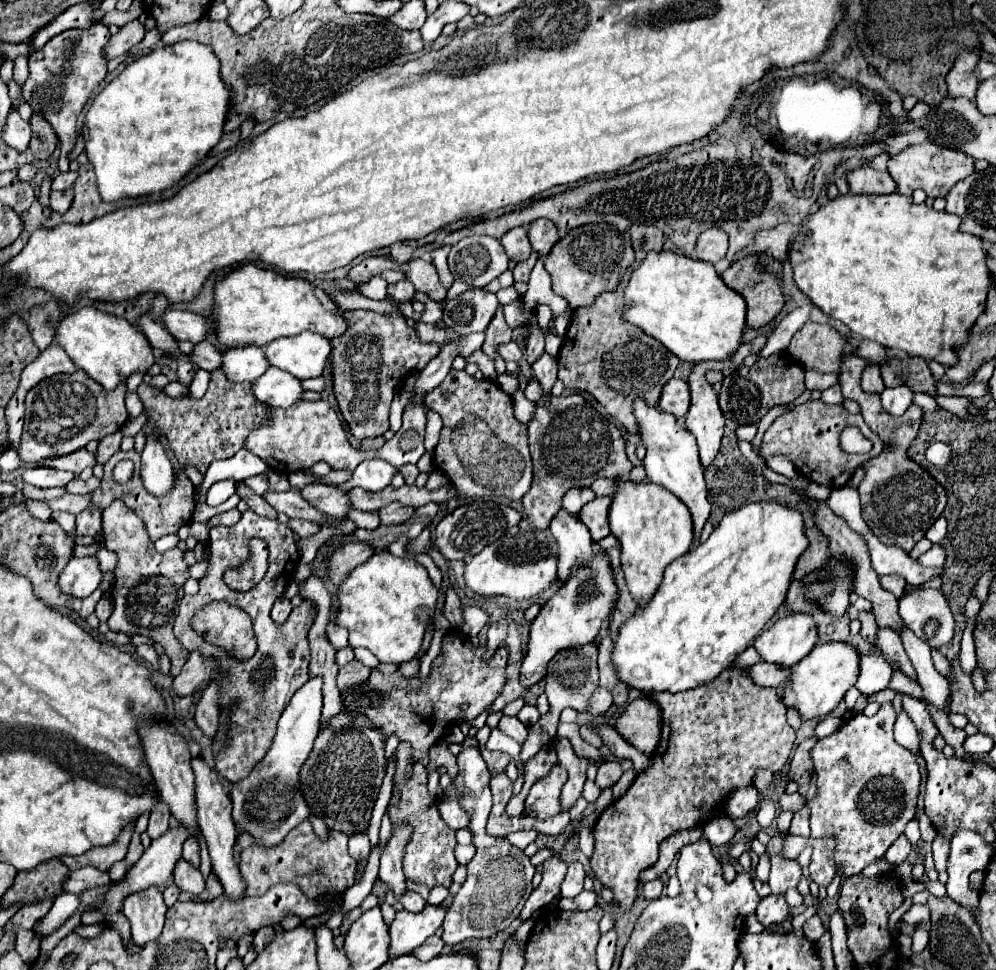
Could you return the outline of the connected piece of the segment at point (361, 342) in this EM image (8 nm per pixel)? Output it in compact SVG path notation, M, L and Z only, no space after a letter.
M352 310L344 312L344 318L348 320L348 330L330 340L334 394L352 436L360 442L364 438L382 436L388 430L388 410L396 388L404 384L408 372L420 372L420 368L436 358L440 346L422 344L402 314L380 316L370 310Z

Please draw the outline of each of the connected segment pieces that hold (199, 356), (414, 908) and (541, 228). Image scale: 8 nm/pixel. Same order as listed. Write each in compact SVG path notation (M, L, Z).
M200 342L194 346L194 352L190 354L190 360L192 364L196 364L198 368L204 368L204 370L216 370L220 368L222 364L222 352L212 346L210 342Z
M406 890L404 894L400 894L398 896L398 902L406 908L406 910L410 910L410 912L420 912L422 908L424 908L424 900L422 900L422 896L420 894L416 894L416 892L412 892L412 890Z
M534 220L534 224L528 226L528 238L530 238L532 248L542 258L552 250L556 240L560 240L558 228L552 224L552 220Z

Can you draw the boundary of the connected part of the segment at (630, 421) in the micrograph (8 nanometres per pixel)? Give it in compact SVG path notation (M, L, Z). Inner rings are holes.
M622 278L614 292L604 292L592 306L574 310L558 354L558 376L568 390L590 392L610 416L626 426L628 432L636 434L632 402L644 398L650 406L656 406L662 386L674 376L680 360L676 360L658 340L652 340L652 336L624 320L626 284L628 280Z

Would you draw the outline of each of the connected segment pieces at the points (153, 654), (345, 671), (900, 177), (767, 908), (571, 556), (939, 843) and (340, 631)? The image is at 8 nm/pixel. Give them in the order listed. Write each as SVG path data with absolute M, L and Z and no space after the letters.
M146 644L136 646L136 653L140 658L150 663L154 670L159 670L159 656L153 647Z
M352 660L352 662L348 662L348 666L344 666L338 672L338 690L346 692L350 688L356 688L358 684L364 684L364 680L368 680L368 676L370 676L370 668L366 668L358 660Z
M916 144L900 154L892 156L888 162L888 172L898 184L898 192L904 196L910 196L916 188L922 188L930 198L946 196L950 188L958 182L964 180L974 172L974 162L970 156L964 156L964 152L956 152L952 148L940 148L938 144Z
M770 894L770 896L762 898L758 908L756 908L756 916L766 928L772 926L772 924L782 922L788 914L790 914L790 906L788 906L786 898L784 896L776 896L776 894Z
M560 510L550 524L550 532L556 538L560 556L558 556L558 578L564 582L572 568L588 562L594 556L592 538L588 536L588 528L580 524L580 518Z
M937 834L932 843L932 854L936 871L945 871L947 868L947 855L950 850L950 840Z
M336 618L333 622L330 622L327 628L327 635L330 643L334 646L334 648L336 648L336 650L340 650L349 645L348 631L337 625Z

